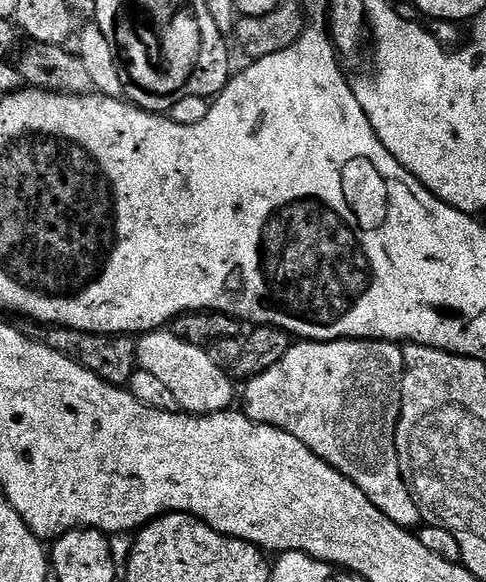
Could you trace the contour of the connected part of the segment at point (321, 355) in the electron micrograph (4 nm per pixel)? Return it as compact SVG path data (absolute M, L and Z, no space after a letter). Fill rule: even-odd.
M338 339L337 341L329 341L328 343L312 343L310 341L296 342L289 349L289 353L285 353L285 357L281 357L281 361L277 361L277 365L273 365L273 369L265 369L265 373L261 373L257 377L246 380L245 387L247 392L242 392L241 403L243 399L242 410L253 421L264 423L270 427L281 429L285 433L289 433L293 437L297 437L297 441L304 443L309 449L313 449L313 453L317 457L321 457L331 467L335 467L338 472L349 481L353 481L361 493L369 498L371 504L375 508L380 509L381 513L385 513L391 521L399 527L408 529L416 528L422 520L419 507L416 504L415 496L411 492L411 488L404 481L403 474L400 469L399 454L396 449L396 427L399 424L398 416L401 409L401 385L403 384L403 347L398 343L389 343L386 339ZM375 415L391 415L391 420L384 425L383 431L379 431L380 421L375 419Z

